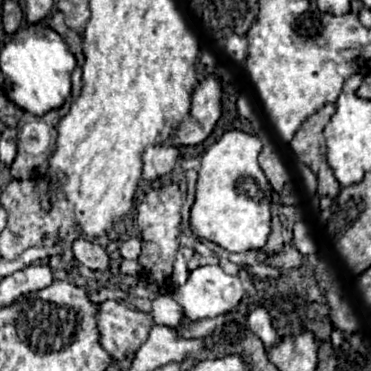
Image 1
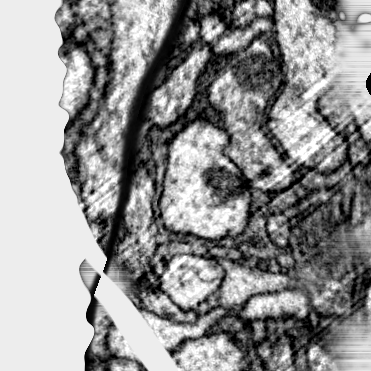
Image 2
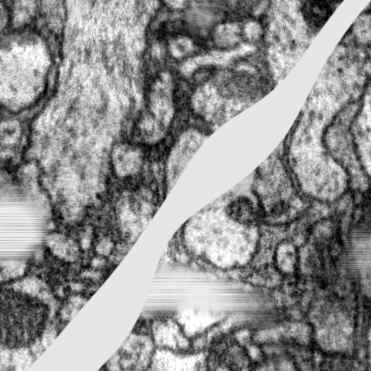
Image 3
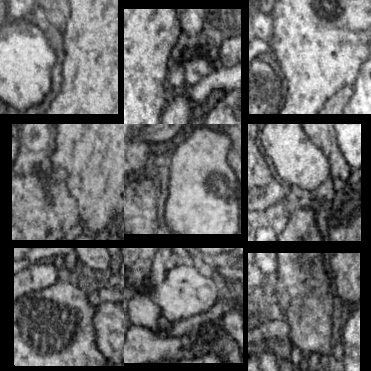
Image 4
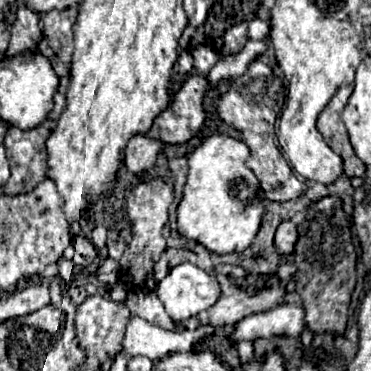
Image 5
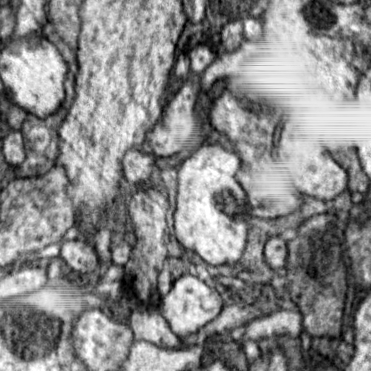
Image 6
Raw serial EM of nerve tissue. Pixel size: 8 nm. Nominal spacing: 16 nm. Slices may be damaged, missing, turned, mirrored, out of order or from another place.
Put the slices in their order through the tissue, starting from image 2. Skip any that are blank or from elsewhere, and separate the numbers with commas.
2, 5, 6, 3, 4, 1

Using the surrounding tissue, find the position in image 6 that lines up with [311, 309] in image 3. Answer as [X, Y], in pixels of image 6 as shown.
[301, 298]

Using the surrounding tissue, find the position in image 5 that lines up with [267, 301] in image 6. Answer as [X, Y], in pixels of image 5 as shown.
[269, 294]

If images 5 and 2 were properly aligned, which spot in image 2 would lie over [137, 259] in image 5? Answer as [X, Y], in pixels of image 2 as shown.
[132, 256]

